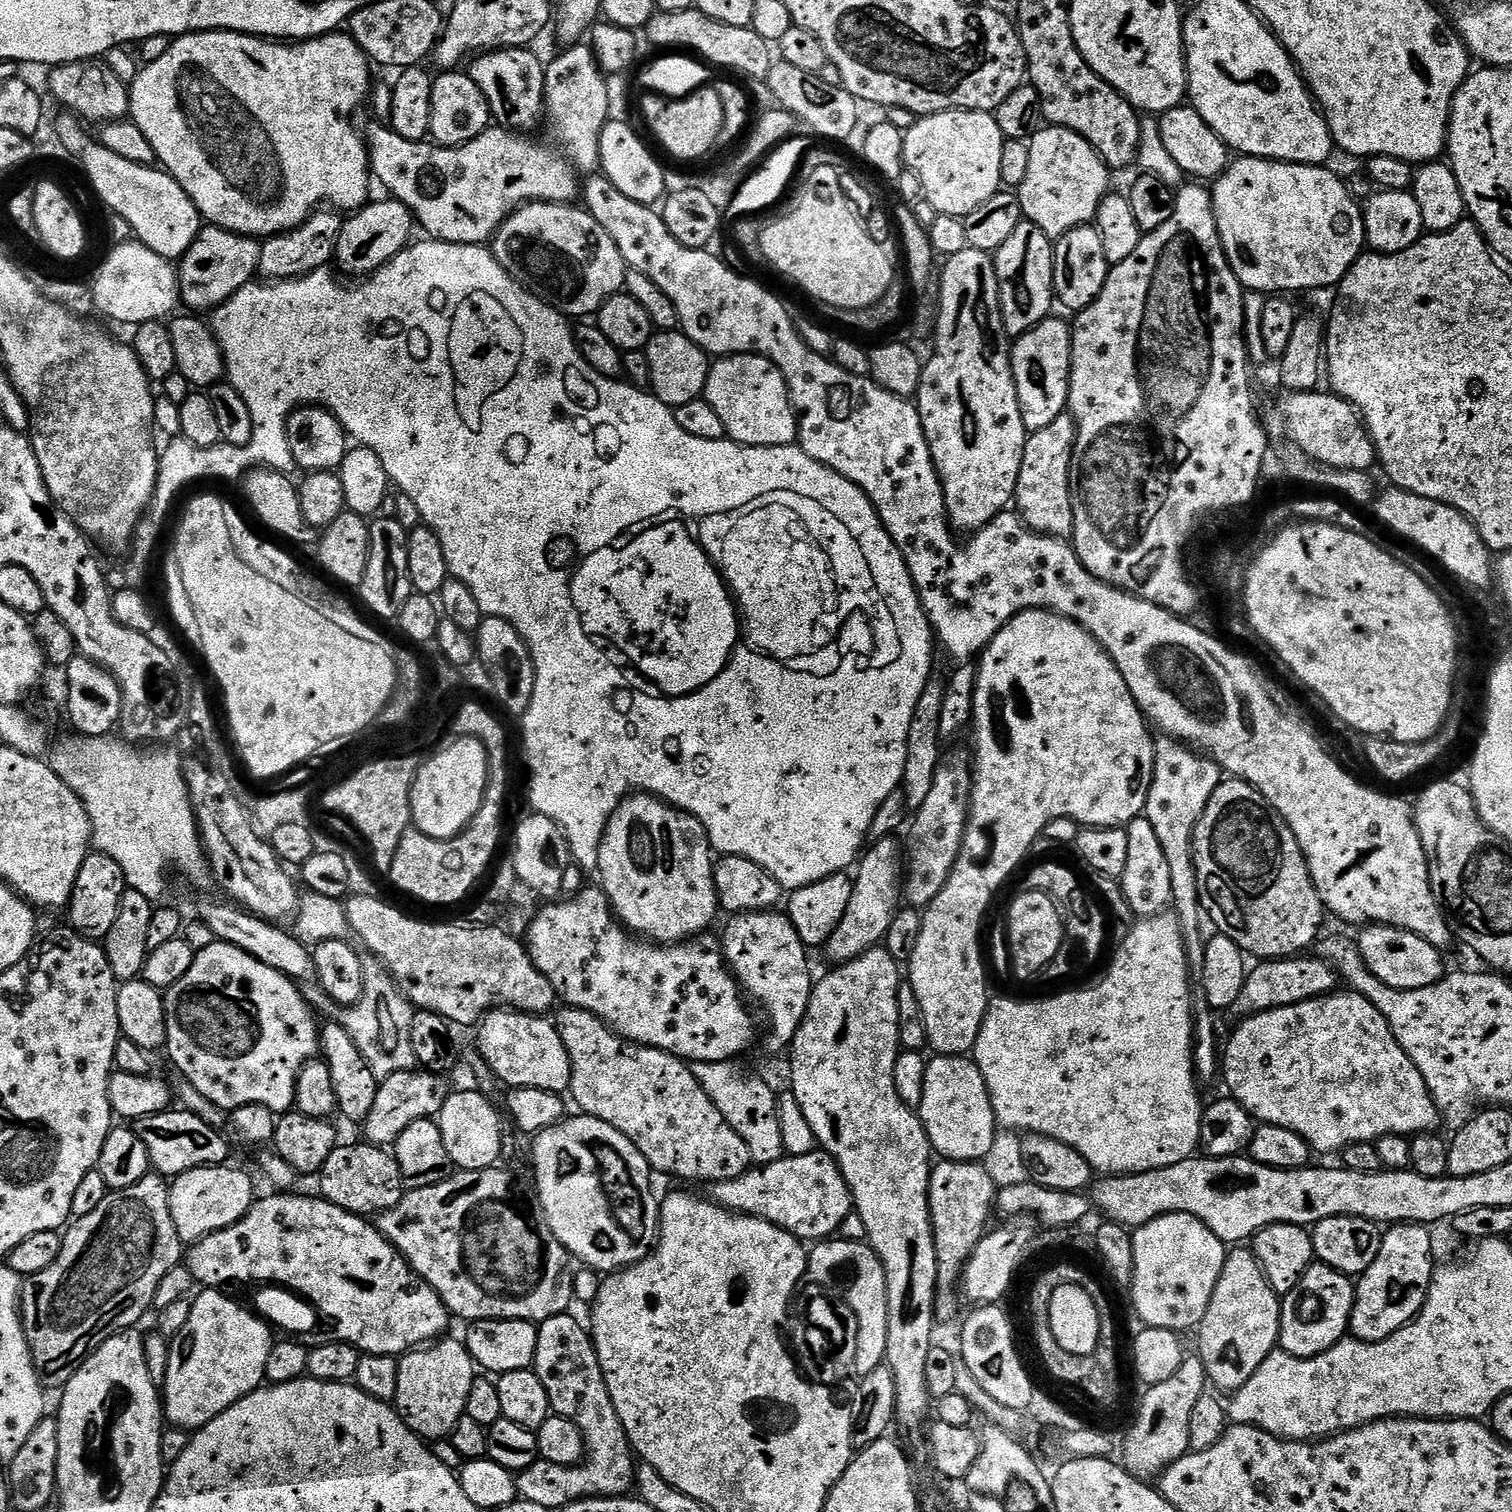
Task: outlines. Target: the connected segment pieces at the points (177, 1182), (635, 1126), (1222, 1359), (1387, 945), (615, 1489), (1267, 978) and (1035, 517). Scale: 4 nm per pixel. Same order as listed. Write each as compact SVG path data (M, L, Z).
M205 1166L202 1168L192 1168L184 1172L181 1176L175 1177L171 1181L168 1190L168 1205L170 1206L170 1218L174 1222L174 1230L178 1238L185 1245L191 1246L204 1236L214 1234L218 1230L228 1228L231 1224L240 1221L245 1213L252 1208L254 1195L252 1196L252 1180L244 1172L239 1172L236 1168L229 1166Z
M561 1007L555 1013L554 1023L556 1033L562 1038L562 1046L566 1046L566 1054L570 1058L570 1096L576 1099L576 1104L580 1107L577 1109L583 1115L598 1118L614 1126L614 1130L626 1134L626 1138L630 1138L630 1142L638 1146L649 1168L684 1180L708 1180L709 1185L733 1180L748 1171L752 1159L746 1142L727 1125L714 1102L706 1096L702 1086L694 1078L689 1065L680 1057L625 1040L603 1020L581 1008Z
M1233 1247L1222 1266L1218 1286L1214 1286L1214 1298L1210 1298L1206 1318L1202 1318L1198 1329L1198 1355L1211 1387L1213 1384L1225 1394L1237 1392L1274 1351L1280 1338L1280 1301L1281 1297L1264 1277L1251 1247Z
M1373 924L1365 927L1358 939L1360 954L1366 966L1379 980L1391 988L1418 990L1430 986L1445 975L1444 960L1441 949L1430 946L1422 938L1410 934L1404 928L1392 928L1389 924Z
M565 1314L539 1321L536 1333L538 1346L534 1371L542 1386L546 1386L549 1409L555 1415L574 1422L574 1426L580 1431L584 1439L584 1458L580 1463L571 1466L543 1462L530 1465L516 1476L519 1499L534 1502L534 1506L546 1506L549 1510L562 1510L567 1504L593 1496L622 1496L631 1493L636 1479L632 1445L628 1442L622 1422L614 1410L614 1402L606 1390L606 1378L602 1374L602 1366L598 1362L598 1354L589 1329L585 1325L583 1328L572 1314Z
M1300 954L1295 958L1281 958L1278 960L1265 960L1263 962L1257 963L1257 968L1247 973L1244 978L1244 985L1242 986L1242 994L1238 994L1238 998L1233 1002L1232 1007L1230 1009L1231 1015L1236 1015L1236 1018L1243 1018L1245 1016L1255 1016L1258 1012L1265 1012L1266 1010L1270 1010L1271 1008L1281 1008L1282 1006L1290 1006L1291 1004L1297 1004L1298 1002L1302 1002L1303 1000L1312 1000L1316 996L1327 996L1329 992L1335 992L1338 988L1338 973L1335 968L1332 967L1331 964L1328 963L1327 960L1321 960L1317 958L1315 955L1308 956L1312 954Z
M1065 414L1054 418L1050 426L1031 433L1024 447L1014 508L1027 527L1043 536L1068 538L1072 535L1074 514L1070 498L1070 462L1075 445L1076 424L1071 415Z

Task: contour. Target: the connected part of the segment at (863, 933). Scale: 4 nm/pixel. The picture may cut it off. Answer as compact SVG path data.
M885 838L875 841L871 847L859 857L846 914L842 914L842 922L838 922L834 934L830 934L827 944L822 948L822 952L825 952L833 960L831 963L836 966L845 964L846 961L860 956L861 953L877 947L887 937L890 922L895 918L898 905L902 900L902 877L906 871L906 852L901 841L899 844L896 838Z

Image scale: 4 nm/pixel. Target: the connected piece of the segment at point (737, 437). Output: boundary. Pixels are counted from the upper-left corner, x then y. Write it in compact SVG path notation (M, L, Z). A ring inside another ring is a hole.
M733 354L717 359L709 367L708 381L704 387L703 399L718 410L718 418L722 418L727 439L735 444L746 446L786 446L795 445L798 440L798 421L796 409L792 407L792 398L788 395L788 387L779 368L772 365L764 356L755 354Z

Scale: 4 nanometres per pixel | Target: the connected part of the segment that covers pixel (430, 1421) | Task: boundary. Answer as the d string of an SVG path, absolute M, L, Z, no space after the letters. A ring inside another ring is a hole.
M437 1339L399 1357L396 1415L407 1431L428 1442L451 1437L458 1418L465 1415L466 1398L470 1398L470 1386L474 1386L478 1375L463 1339L448 1339Z

